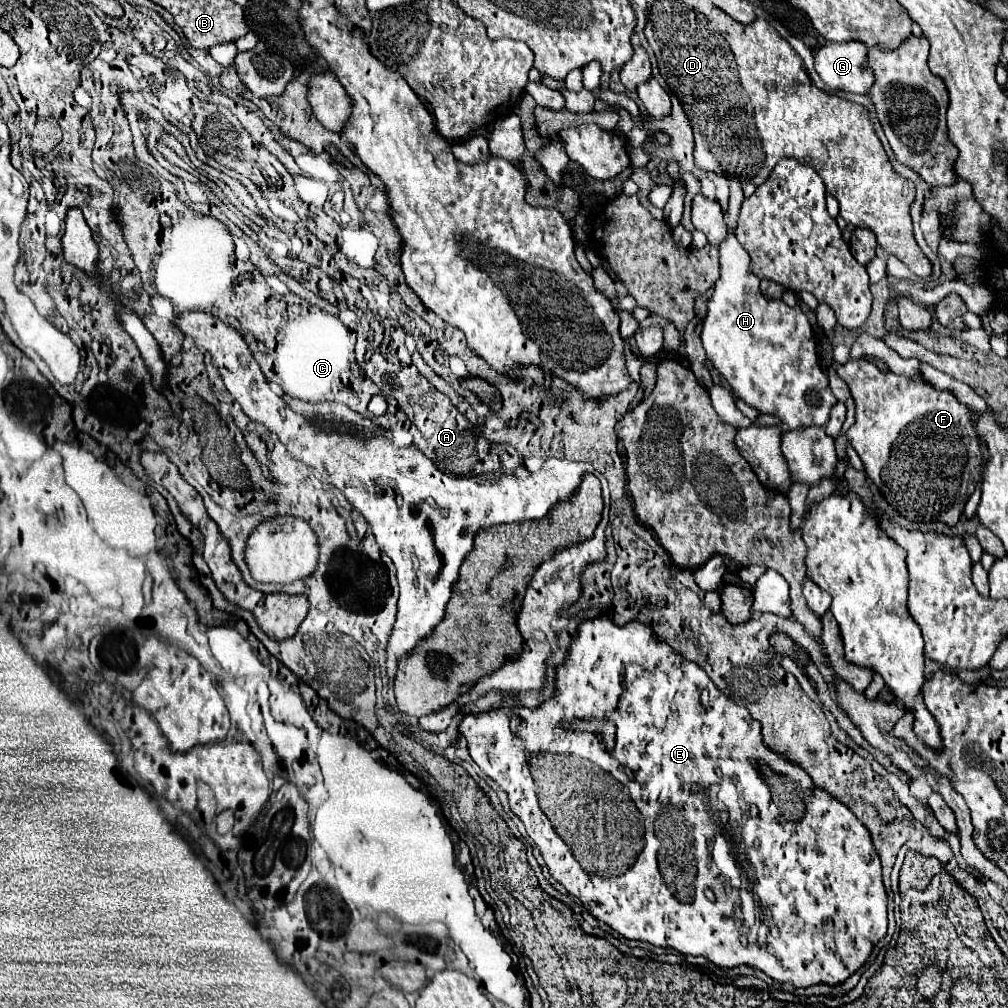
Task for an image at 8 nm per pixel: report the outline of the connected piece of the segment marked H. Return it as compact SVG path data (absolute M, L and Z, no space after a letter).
M728 234L726 244L720 246L722 276L714 286L714 294L708 300L708 312L702 322L702 344L710 364L726 378L734 396L744 400L748 406L758 408L762 414L778 416L790 430L806 426L824 426L828 422L830 408L836 398L828 386L828 376L822 372L816 356L816 340L812 326L800 306L790 308L782 300L766 298L760 290L760 278L750 270L750 256Z

